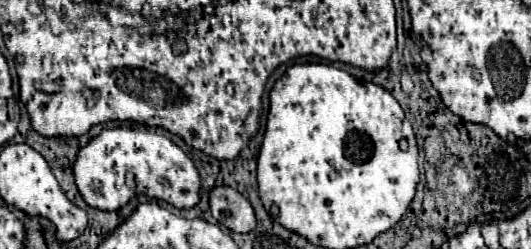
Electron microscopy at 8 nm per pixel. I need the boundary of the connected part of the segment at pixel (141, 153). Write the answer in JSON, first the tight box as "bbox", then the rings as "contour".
{"bbox":[72,128,200,210],"contour":[[[104,128],[78,150],[72,168],[84,202],[98,210],[120,210],[136,194],[148,194],[186,210],[200,200],[200,174],[192,160],[170,138],[146,128]]]}

